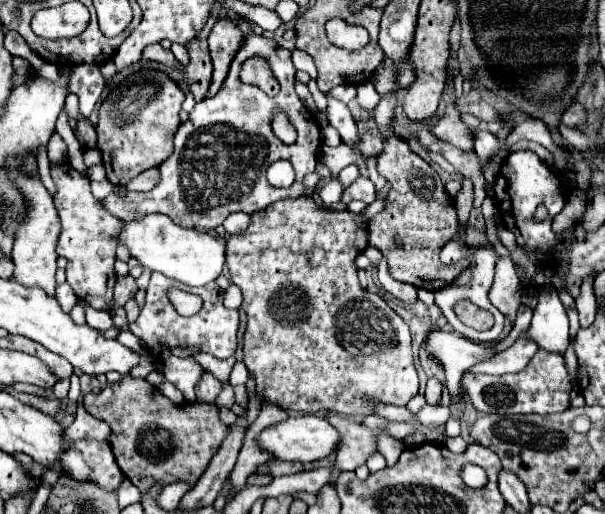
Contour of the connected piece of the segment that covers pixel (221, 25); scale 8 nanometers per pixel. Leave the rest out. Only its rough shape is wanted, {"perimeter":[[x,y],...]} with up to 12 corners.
{"perimeter":[[221,17],[209,33],[213,81],[221,89],[243,33],[233,19]]}

